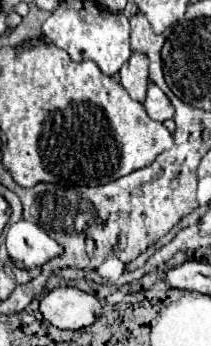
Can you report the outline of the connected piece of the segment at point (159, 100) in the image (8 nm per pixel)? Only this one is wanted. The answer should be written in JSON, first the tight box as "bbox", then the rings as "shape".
{"bbox":[144,82,174,122],"shape":[[[154,82],[148,84],[144,110],[152,120],[158,120],[158,122],[164,122],[174,116],[174,106],[168,104],[168,96]]]}

